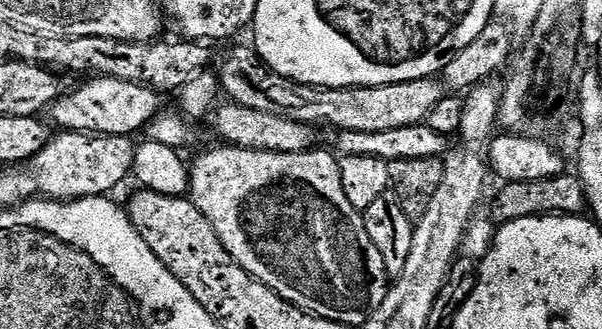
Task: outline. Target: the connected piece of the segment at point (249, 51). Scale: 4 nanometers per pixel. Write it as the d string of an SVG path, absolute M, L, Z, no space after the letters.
M250 45L236 48L223 61L220 87L225 94L226 91L230 94L227 96L233 102L248 105L248 109L276 113L280 117L311 125L331 123L338 131L356 133L388 133L388 129L425 124L433 106L448 94L443 80L438 77L375 87L313 87L276 73Z

